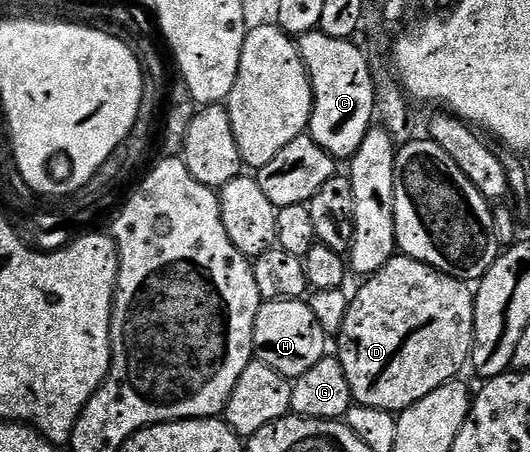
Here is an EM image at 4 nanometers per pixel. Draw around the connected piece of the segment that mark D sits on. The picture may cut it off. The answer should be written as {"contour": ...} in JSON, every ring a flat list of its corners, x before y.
{"contour":[[395,255,380,271,361,282,358,294,350,297,342,332,337,334,336,356,348,375,354,404,380,407,395,415,412,407,424,396,455,380,474,349,474,295,467,282,444,275,411,257]]}

